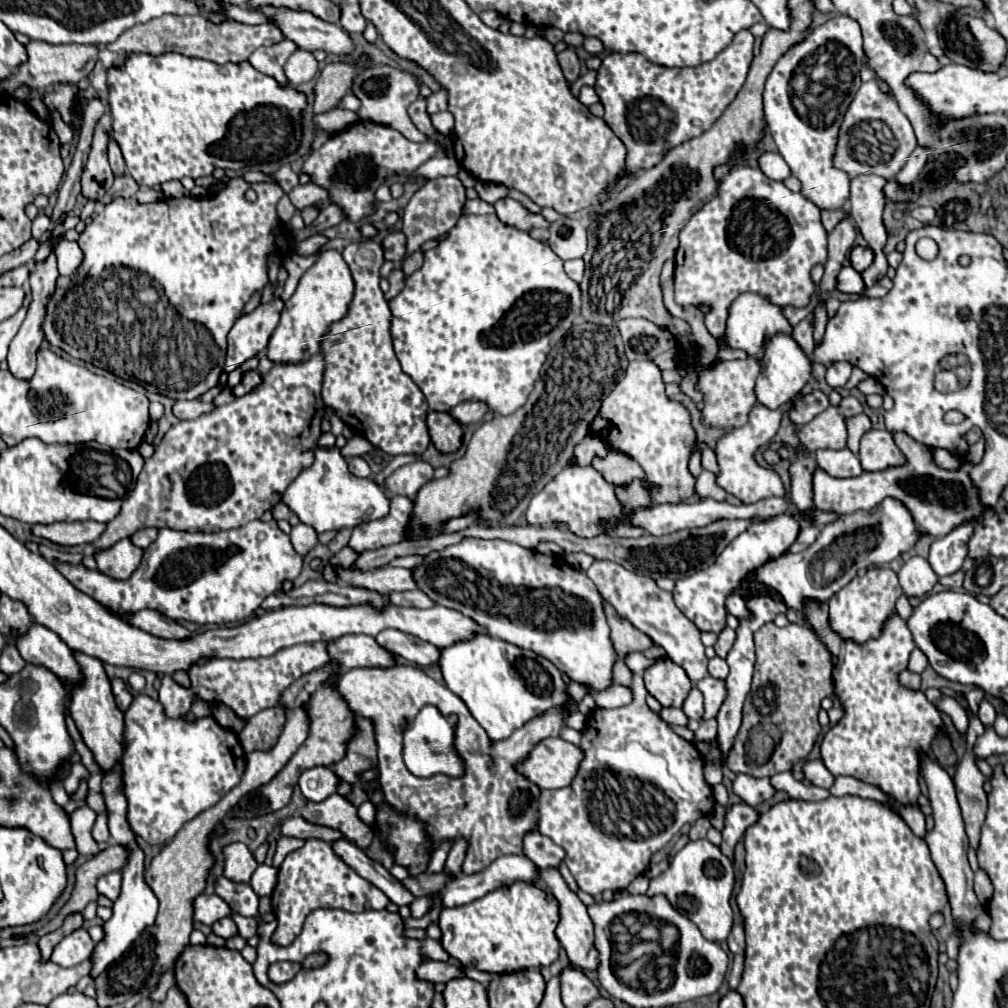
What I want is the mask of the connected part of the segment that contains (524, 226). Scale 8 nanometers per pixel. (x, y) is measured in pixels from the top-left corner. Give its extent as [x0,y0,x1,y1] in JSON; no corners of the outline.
[496,198,548,230]

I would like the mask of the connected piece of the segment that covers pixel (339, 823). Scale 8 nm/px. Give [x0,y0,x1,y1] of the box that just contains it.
[300,794,372,850]

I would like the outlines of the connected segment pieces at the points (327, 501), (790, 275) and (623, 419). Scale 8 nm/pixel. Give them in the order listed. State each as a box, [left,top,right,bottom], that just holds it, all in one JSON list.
[[282,446,390,532],[674,166,828,348],[592,360,696,504]]

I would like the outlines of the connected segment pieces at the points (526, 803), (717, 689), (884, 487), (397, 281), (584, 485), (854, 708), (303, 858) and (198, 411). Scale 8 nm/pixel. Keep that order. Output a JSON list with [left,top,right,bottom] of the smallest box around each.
[[322,664,568,874],[696,676,724,720],[814,432,988,536],[386,266,406,300],[526,464,622,538],[800,598,942,804],[270,840,390,946],[172,400,214,420]]

